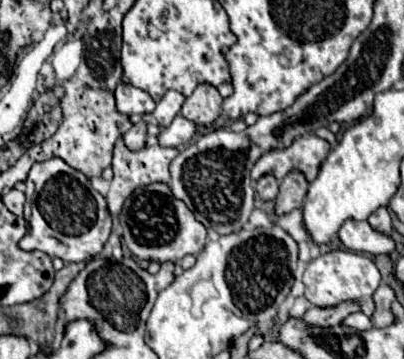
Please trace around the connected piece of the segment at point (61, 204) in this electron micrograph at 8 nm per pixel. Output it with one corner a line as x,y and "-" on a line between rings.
53,157
49,161
35,163
25,181
25,197
31,205
31,217
27,235
19,241
23,251
43,251
49,257
59,257
65,263
87,261
103,251
111,233
111,215
105,199
93,189
89,179
69,167
63,159

